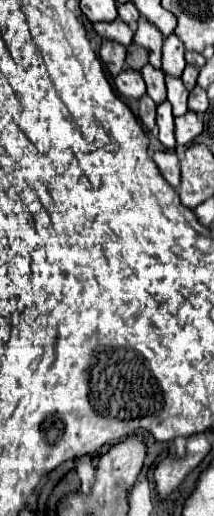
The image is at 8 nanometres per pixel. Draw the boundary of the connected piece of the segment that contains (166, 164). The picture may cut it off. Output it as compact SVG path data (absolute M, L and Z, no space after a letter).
M157 151L153 153L153 161L161 169L161 175L177 189L179 187L179 157L169 151Z

